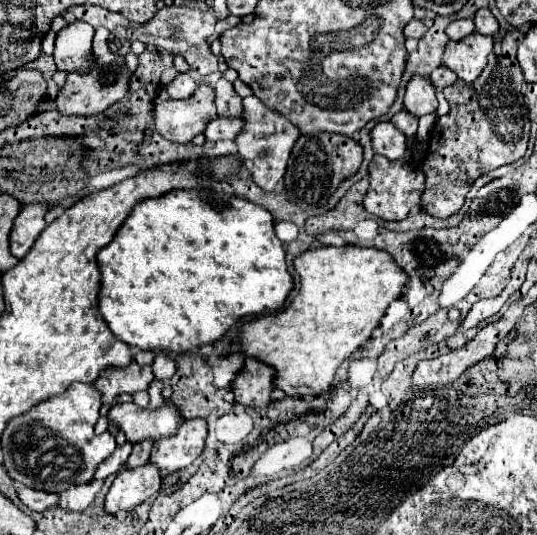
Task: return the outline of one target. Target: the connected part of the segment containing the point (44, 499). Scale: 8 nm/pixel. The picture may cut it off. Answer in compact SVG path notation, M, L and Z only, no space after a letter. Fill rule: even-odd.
M17 488L17 494L19 494L21 502L35 512L45 512L47 508L53 508L57 504L57 494L49 494L49 492L43 492L43 490Z

